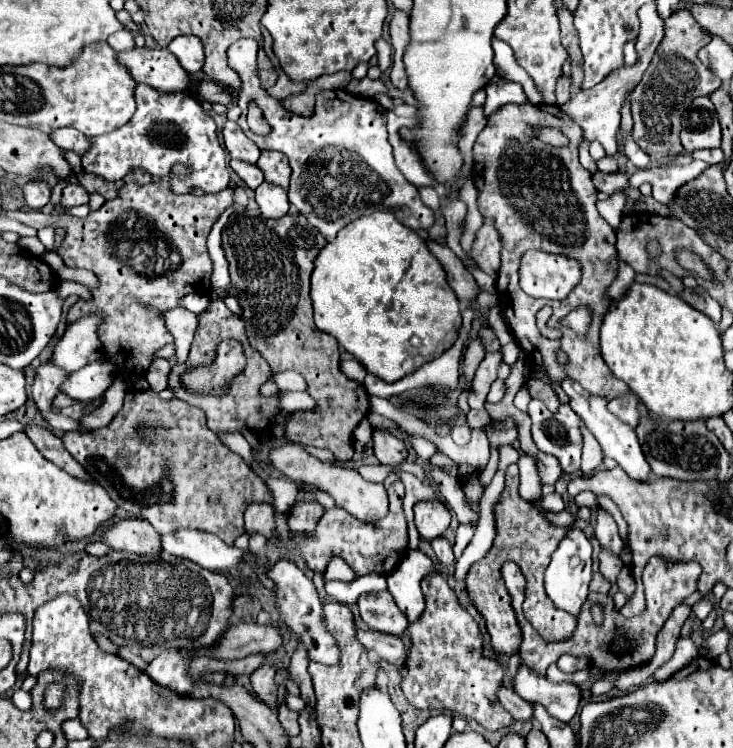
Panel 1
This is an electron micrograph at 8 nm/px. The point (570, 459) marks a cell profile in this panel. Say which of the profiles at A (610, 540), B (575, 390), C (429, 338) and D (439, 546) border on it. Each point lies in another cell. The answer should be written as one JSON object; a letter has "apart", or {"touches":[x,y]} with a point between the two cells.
{"A":"apart","B":{"touches":[575,413]},"C":"apart","D":"apart"}

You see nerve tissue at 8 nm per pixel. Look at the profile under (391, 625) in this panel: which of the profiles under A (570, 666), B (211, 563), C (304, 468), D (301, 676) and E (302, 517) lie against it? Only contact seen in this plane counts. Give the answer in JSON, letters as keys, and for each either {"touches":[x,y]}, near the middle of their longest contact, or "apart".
{"A":"apart","B":"apart","C":"apart","D":"apart","E":"apart"}

